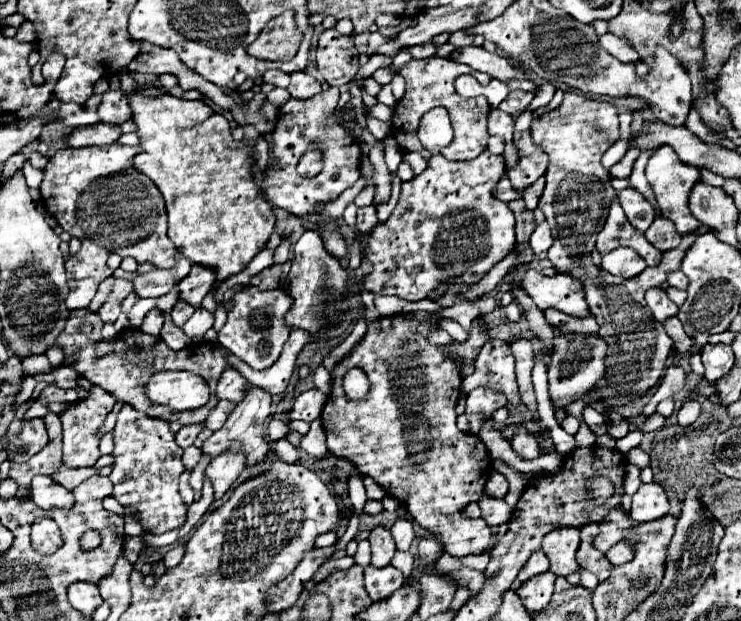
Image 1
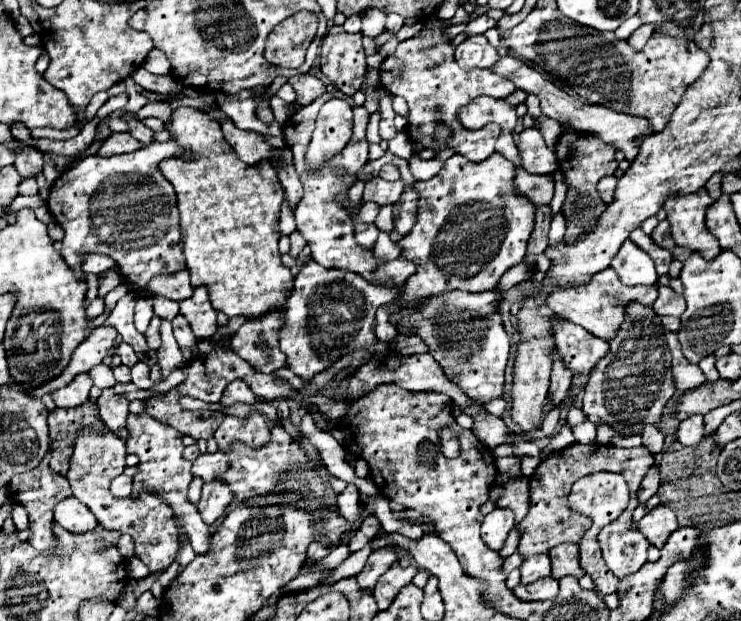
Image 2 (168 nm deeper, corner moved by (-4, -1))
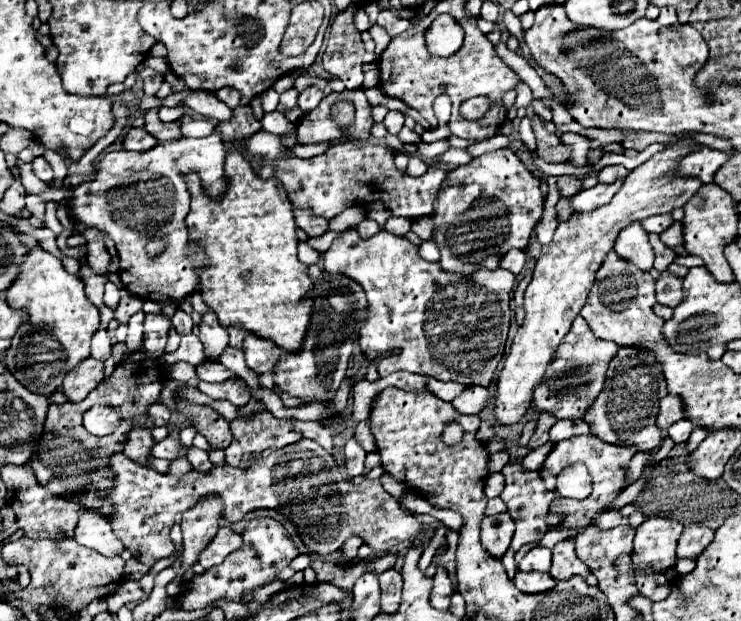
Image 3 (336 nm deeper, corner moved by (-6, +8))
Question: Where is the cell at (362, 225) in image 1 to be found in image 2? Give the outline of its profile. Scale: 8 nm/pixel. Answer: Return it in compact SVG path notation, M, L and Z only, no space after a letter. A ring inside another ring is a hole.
M370 225L370 229L356 233L356 241L358 241L358 245L368 247L368 249L370 249L370 247L374 247L376 237L378 237L378 227L376 227L376 225Z

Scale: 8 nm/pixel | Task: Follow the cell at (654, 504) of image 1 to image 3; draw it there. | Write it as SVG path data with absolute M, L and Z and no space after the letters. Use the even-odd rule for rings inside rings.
M652 516L646 518L638 528L634 536L634 552L636 552L636 564L640 568L652 568L656 572L664 572L670 566L676 564L676 542L682 534L682 524L664 518L664 516Z

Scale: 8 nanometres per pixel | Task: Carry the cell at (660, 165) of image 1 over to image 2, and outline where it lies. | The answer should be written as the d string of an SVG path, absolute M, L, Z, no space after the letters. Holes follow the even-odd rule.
M700 189L698 193L692 195L670 197L664 205L676 245L688 247L694 253L702 253L702 257L710 261L720 253L718 239L712 237L704 223L706 209L712 203L714 201L708 195L708 191Z

